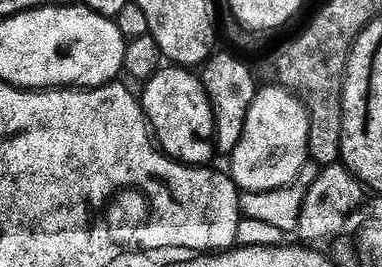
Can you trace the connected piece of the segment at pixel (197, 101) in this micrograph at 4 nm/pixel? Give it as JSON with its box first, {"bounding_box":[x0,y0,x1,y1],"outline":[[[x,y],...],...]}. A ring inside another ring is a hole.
{"bounding_box":[140,66,216,166],"outline":[[[163,66],[158,69],[158,73],[152,79],[145,81],[143,92],[140,92],[140,103],[143,113],[146,117],[147,125],[152,133],[153,139],[156,141],[157,147],[161,149],[165,155],[169,156],[171,160],[185,164],[187,166],[206,166],[211,163],[210,159],[215,159],[216,149],[214,146],[214,115],[212,114],[212,106],[206,97],[206,91],[202,85],[201,79],[191,69],[183,68],[181,66]]]}

